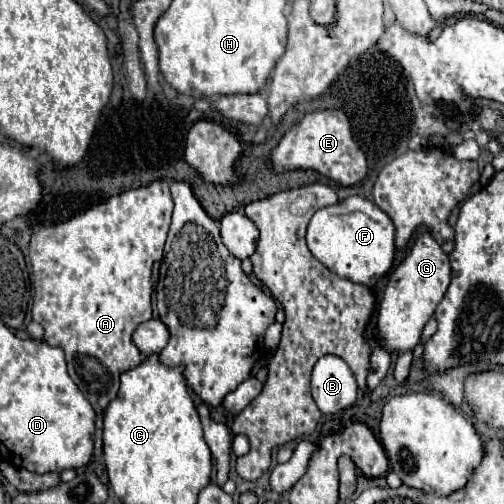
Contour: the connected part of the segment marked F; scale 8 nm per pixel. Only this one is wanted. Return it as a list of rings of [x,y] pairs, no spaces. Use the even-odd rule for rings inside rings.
[[[348,196],[340,204],[318,210],[308,226],[310,252],[338,276],[374,288],[394,262],[394,224],[374,202],[364,196]]]

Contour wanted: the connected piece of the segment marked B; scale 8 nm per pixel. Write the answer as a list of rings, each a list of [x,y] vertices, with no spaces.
[[[322,356],[312,370],[312,398],[322,414],[336,414],[356,402],[358,386],[348,364],[338,356]]]

